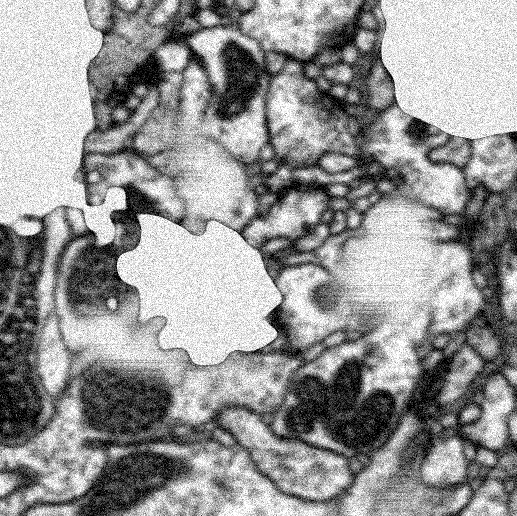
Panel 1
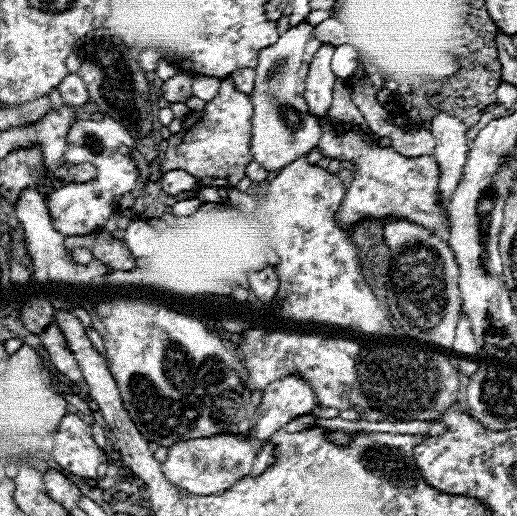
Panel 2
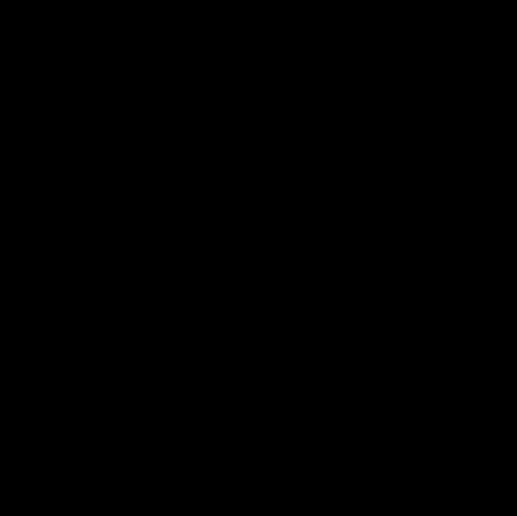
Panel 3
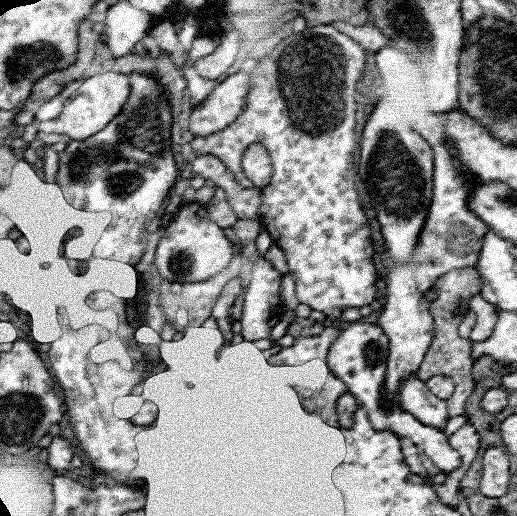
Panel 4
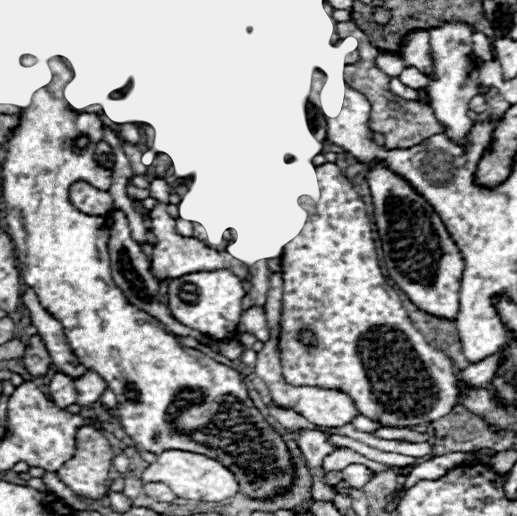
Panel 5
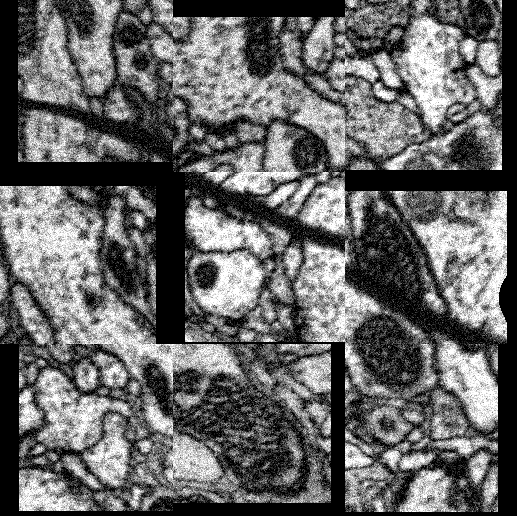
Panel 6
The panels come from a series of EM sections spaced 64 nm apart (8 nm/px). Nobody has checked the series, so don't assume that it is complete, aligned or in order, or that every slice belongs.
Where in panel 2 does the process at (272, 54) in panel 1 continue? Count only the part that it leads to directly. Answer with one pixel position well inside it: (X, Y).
(244, 78)

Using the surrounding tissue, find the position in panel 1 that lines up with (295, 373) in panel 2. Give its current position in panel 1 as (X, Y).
(224, 394)

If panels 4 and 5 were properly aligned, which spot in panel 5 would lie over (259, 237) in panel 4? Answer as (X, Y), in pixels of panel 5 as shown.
(269, 276)

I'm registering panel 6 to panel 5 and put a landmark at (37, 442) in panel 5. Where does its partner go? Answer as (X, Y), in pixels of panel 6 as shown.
(59, 424)

